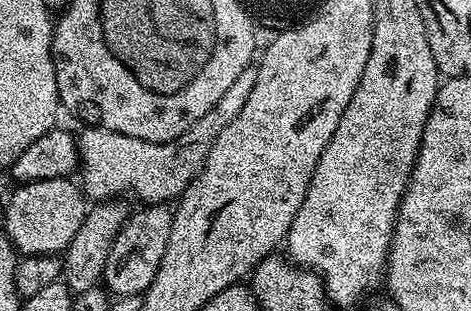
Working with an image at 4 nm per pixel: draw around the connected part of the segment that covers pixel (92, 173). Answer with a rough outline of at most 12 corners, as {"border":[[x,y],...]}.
{"border":[[247,66],[172,142],[84,125],[84,195],[174,203],[245,108]]}

